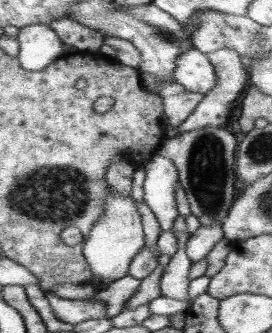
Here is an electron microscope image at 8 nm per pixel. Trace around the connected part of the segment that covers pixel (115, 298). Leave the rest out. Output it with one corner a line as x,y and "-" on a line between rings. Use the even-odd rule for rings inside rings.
125,275
121,279
116,279
115,282
107,284
107,287
99,289
95,295
85,300
103,302
106,307
106,317
115,317
124,310
127,300
131,299
139,284
139,279
132,278
131,275

